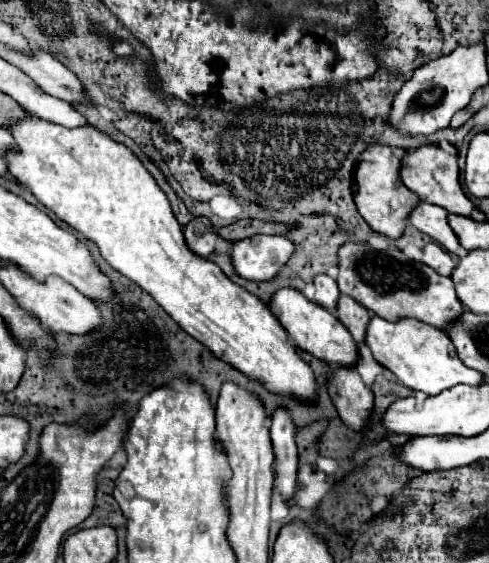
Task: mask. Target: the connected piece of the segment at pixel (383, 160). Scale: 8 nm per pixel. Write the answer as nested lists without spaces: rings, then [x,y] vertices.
[[[375,144],[371,148],[365,148],[359,154],[359,160],[355,166],[355,176],[351,178],[351,192],[353,192],[353,200],[357,204],[359,214],[375,232],[385,234],[391,240],[395,240],[403,234],[407,216],[419,202],[419,196],[415,196],[401,182],[399,170],[401,170],[401,160],[391,152],[391,148]]]

